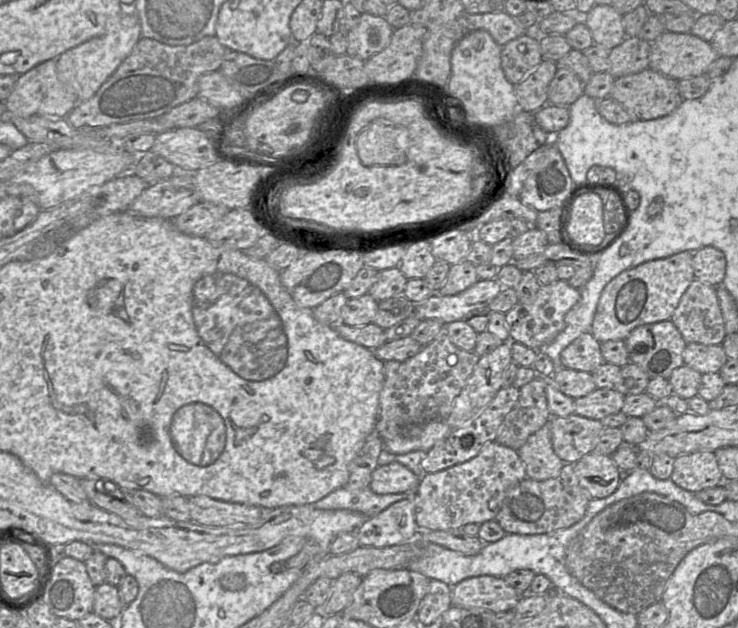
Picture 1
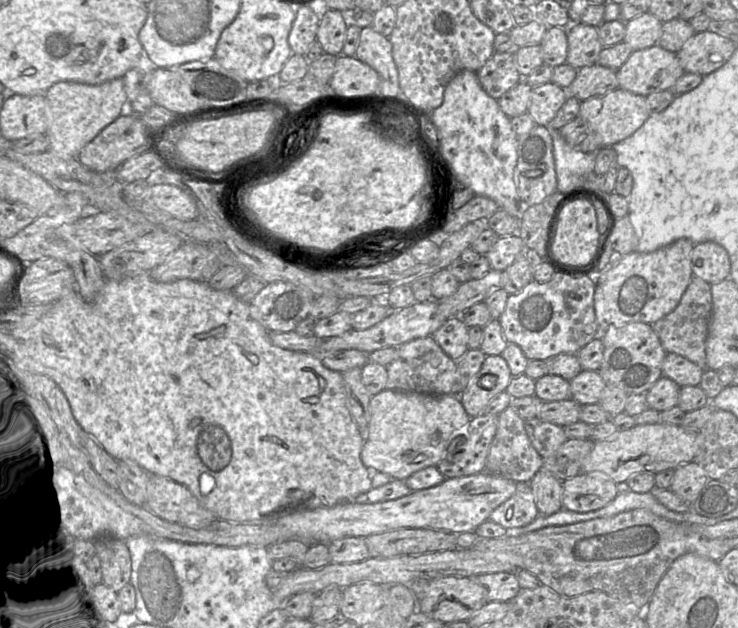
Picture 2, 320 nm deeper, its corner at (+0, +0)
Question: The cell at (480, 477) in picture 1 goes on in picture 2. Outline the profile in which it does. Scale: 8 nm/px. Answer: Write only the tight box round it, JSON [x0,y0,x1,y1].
[488,482,539,530]

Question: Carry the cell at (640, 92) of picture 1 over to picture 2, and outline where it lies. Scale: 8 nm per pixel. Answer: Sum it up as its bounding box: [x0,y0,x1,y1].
[579,87,650,148]

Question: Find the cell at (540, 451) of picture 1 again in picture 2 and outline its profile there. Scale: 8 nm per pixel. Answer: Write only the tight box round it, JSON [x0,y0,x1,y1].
[528,468,562,515]

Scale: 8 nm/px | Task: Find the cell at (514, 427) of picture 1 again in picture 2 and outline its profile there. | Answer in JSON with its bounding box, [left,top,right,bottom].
[485,406,543,483]

